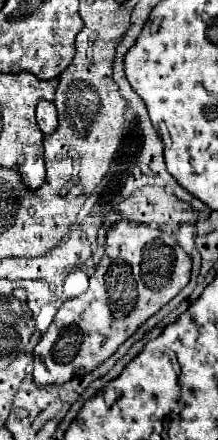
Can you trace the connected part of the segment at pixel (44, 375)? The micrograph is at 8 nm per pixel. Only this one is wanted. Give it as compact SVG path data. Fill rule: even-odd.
M129 220L115 222L107 232L105 254L101 256L95 272L89 276L89 288L77 298L63 302L33 350L35 370L33 380L37 384L61 384L75 374L91 372L97 364L107 360L149 316L153 316L163 304L167 304L189 282L191 256L179 246L177 238L161 226L141 226Z

